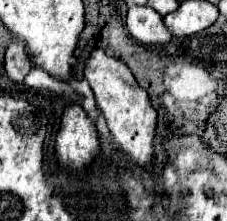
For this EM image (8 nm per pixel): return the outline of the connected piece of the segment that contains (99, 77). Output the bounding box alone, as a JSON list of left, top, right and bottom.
[83,48,157,168]

